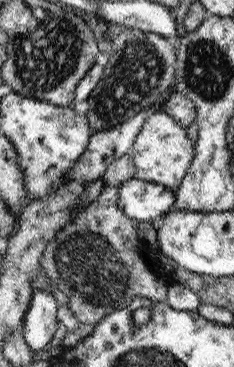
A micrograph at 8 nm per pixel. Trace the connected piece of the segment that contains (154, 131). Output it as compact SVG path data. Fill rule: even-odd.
M156 112L143 127L134 145L135 165L138 167L137 179L158 182L178 192L194 163L197 151L194 141L187 135L186 127L168 112Z

